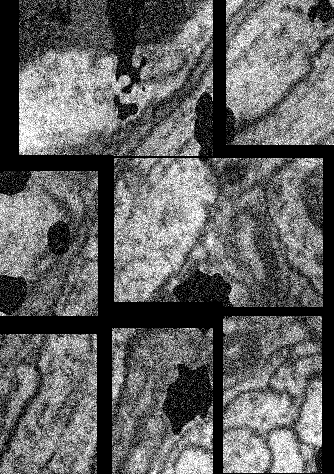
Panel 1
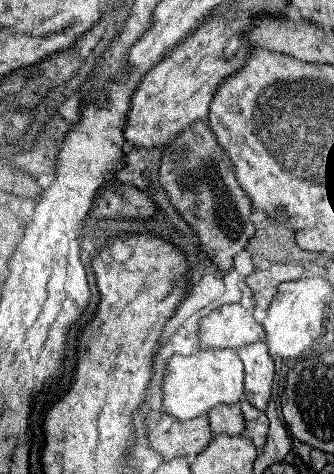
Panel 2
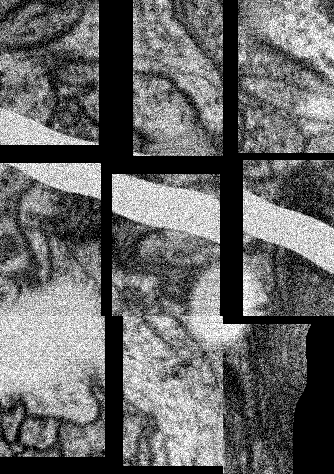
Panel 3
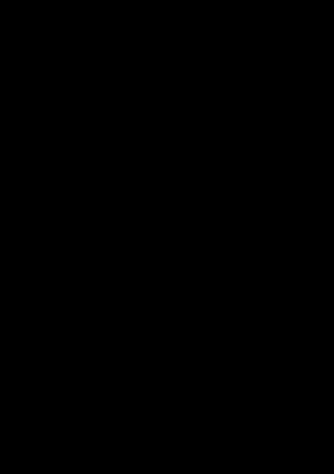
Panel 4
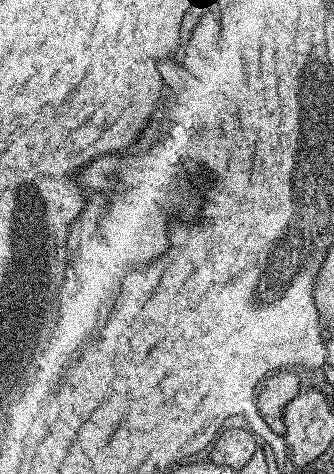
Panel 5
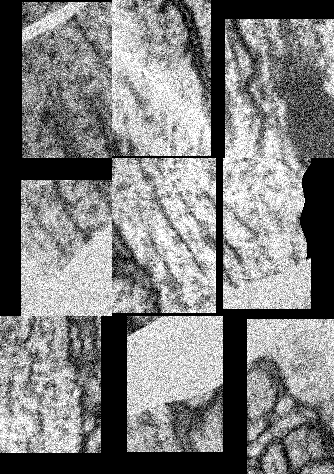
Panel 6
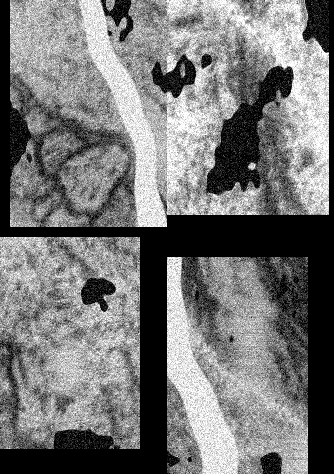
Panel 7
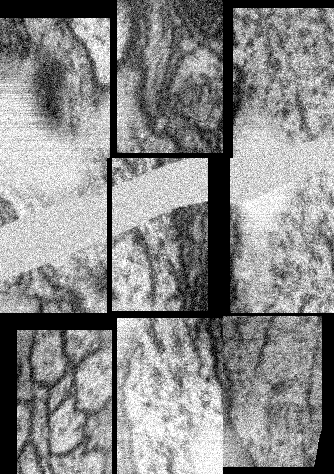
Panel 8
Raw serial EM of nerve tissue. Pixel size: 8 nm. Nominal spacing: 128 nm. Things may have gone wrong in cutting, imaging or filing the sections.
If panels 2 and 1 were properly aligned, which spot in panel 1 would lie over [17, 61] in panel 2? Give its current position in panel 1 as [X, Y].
[94, 127]

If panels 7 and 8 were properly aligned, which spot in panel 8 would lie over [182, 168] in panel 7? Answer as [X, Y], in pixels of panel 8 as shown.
[168, 388]

